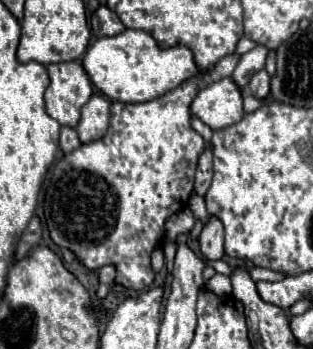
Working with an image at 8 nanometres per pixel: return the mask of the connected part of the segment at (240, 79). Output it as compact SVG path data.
M257 45L257 47L251 49L249 53L241 55L241 59L239 59L239 63L237 63L237 67L235 67L233 75L231 75L231 79L235 81L235 85L237 85L241 91L247 87L247 83L249 83L249 79L253 77L255 71L265 69L265 59L267 59L267 55L269 55L269 49L263 47L263 45Z

